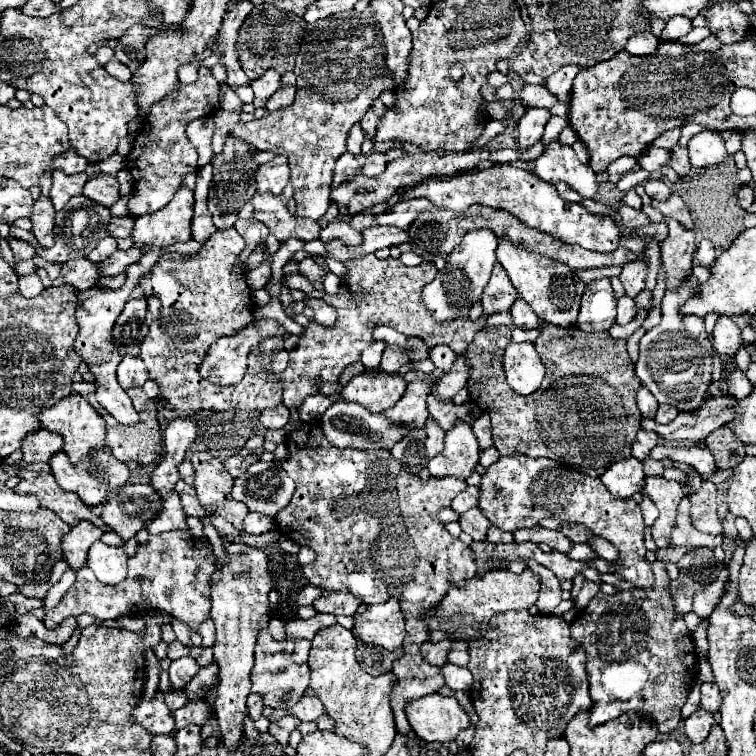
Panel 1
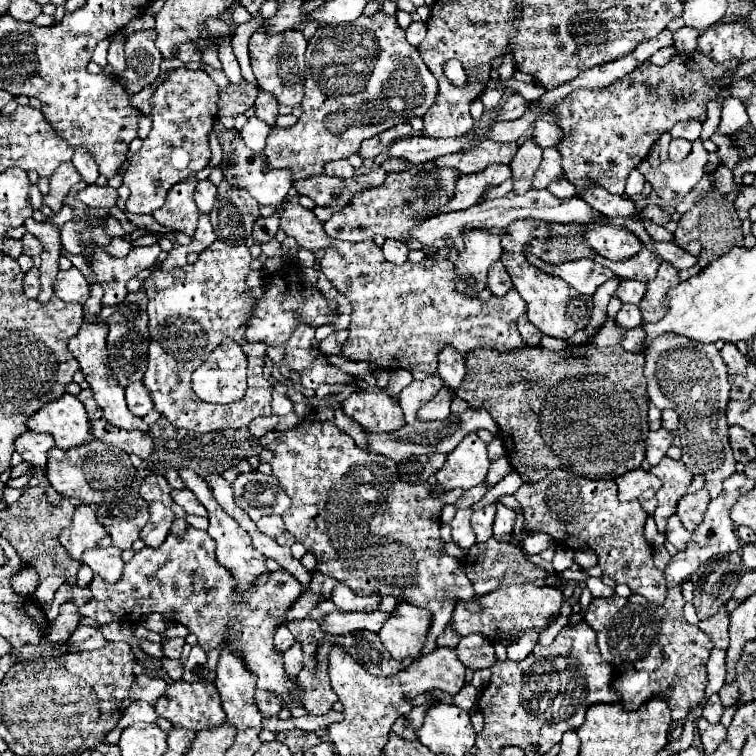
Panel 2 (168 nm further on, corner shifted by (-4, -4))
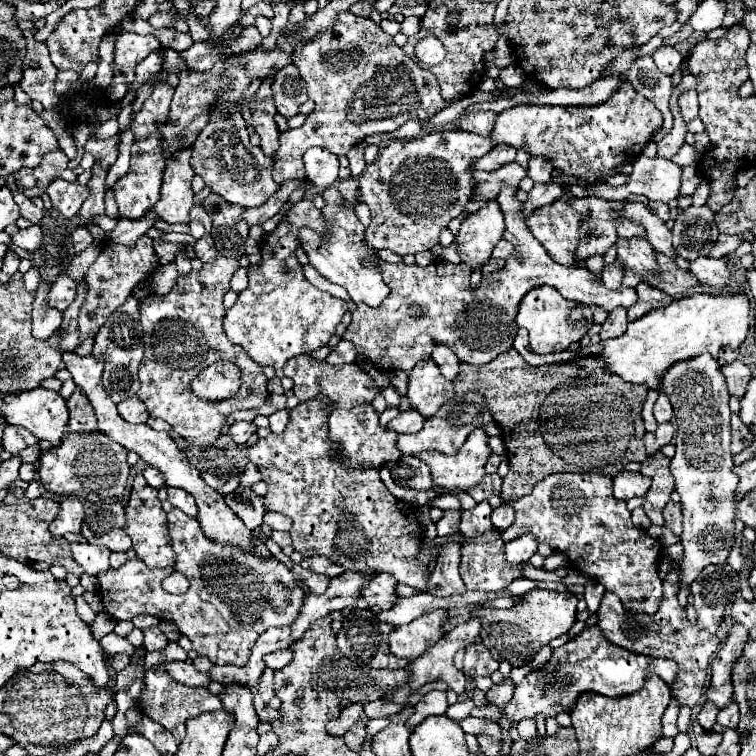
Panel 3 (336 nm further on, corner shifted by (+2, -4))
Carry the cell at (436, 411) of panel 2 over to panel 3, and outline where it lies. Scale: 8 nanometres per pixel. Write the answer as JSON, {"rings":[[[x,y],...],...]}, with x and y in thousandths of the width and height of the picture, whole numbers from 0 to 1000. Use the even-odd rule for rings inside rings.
{"rings":[[[544,542],[544,545],[530,545],[525,553],[520,553],[512,561],[512,566],[522,569],[525,574],[546,574],[560,566],[560,558],[562,558],[562,553],[554,545]]]}

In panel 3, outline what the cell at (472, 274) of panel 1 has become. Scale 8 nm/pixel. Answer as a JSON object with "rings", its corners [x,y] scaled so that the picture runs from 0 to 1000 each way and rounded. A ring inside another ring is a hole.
{"rings":[[[649,265],[631,280],[618,283],[618,288],[610,294],[610,304],[604,312],[612,347],[623,354],[636,354],[649,341],[649,331],[665,315],[665,307],[668,294],[657,265]]]}

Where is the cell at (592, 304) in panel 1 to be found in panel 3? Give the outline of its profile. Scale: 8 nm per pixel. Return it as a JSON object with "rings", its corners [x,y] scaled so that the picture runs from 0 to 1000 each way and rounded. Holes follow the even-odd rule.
{"rings":[[[816,344],[808,347],[808,349],[803,349],[798,354],[798,360],[795,360],[798,376],[803,381],[819,381],[821,378],[821,365],[824,365],[824,360],[821,360],[821,349],[816,349]]]}

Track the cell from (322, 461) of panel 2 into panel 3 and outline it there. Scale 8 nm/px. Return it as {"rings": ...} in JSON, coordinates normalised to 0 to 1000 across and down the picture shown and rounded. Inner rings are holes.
{"rings":[[[430,526],[401,532],[385,542],[382,561],[372,574],[356,574],[340,587],[327,593],[329,608],[340,616],[348,635],[353,638],[351,677],[372,677],[388,688],[385,712],[388,725],[406,735],[433,735],[438,743],[454,749],[456,754],[472,757],[512,757],[522,762],[525,770],[560,780],[565,772],[565,751],[554,749],[549,735],[560,717],[560,698],[552,690],[554,675],[538,664],[525,661],[512,643],[504,638],[501,624],[493,619],[456,619],[448,608],[440,587],[433,577],[433,553],[438,540]]]}

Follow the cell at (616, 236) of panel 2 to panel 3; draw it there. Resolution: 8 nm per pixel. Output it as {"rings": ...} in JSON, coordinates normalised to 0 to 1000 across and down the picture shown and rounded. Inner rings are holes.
{"rings":[[[819,315],[816,317],[816,341],[827,349],[824,376],[840,381],[851,373],[853,362],[872,362],[872,349],[866,344],[864,325],[851,315]]]}

